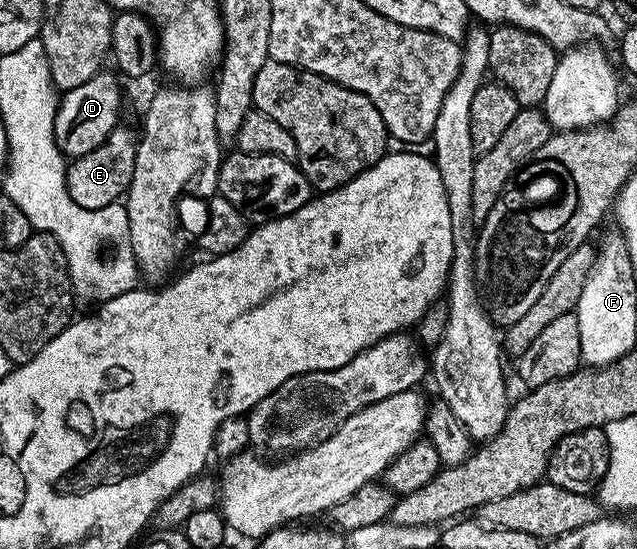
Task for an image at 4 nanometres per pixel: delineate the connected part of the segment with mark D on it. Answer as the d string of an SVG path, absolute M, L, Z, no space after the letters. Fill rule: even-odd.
M109 70L99 71L96 77L92 77L92 81L84 81L84 85L76 85L76 89L61 96L54 122L54 138L57 139L58 148L62 150L63 155L77 157L84 153L92 153L92 149L96 149L96 145L100 145L113 133L114 128L119 126L122 87L118 84L119 76L113 70Z

